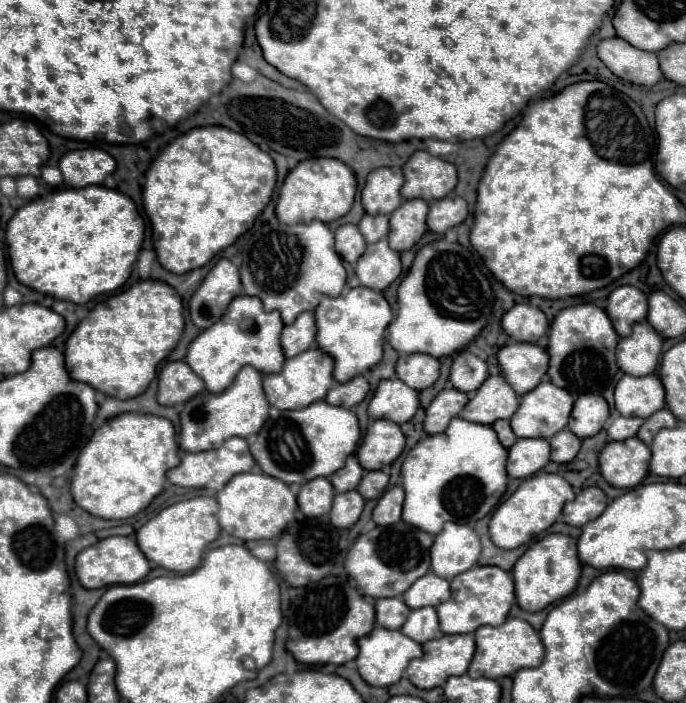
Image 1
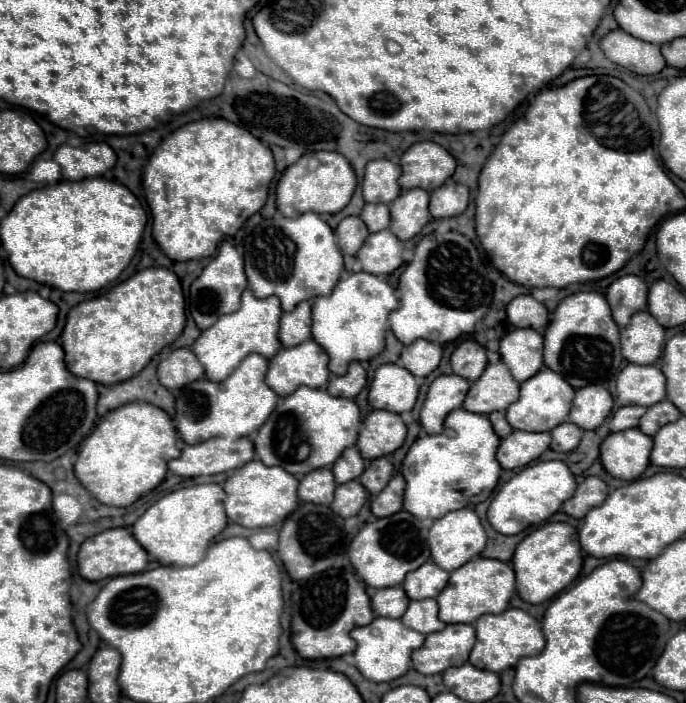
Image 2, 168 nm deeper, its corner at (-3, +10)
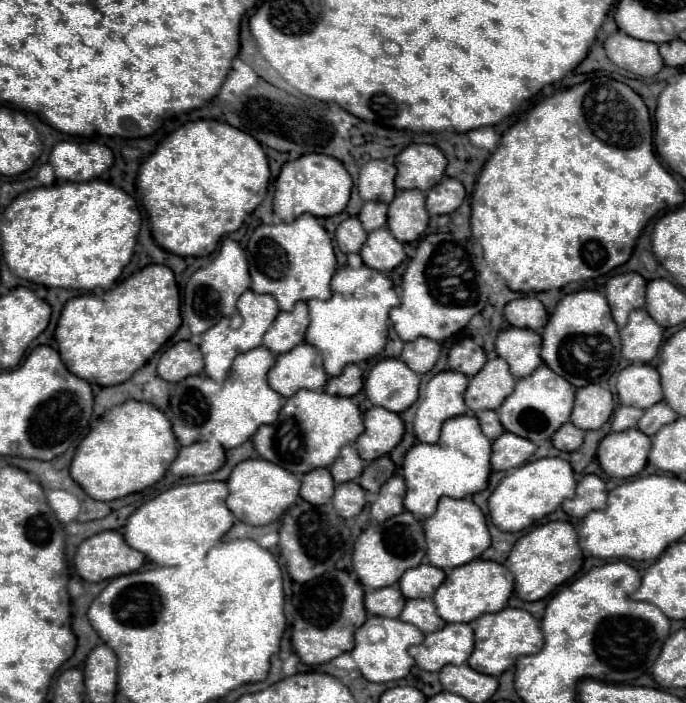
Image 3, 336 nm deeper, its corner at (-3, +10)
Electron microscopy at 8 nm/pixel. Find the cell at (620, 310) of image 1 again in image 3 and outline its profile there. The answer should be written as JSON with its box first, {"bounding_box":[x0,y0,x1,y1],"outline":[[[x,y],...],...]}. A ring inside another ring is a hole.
{"bounding_box":[605,272,647,328],"outline":[[[637,272],[617,274],[605,286],[605,296],[613,314],[613,320],[619,328],[627,324],[627,316],[635,308],[643,308],[645,304],[645,288],[647,280]]]}

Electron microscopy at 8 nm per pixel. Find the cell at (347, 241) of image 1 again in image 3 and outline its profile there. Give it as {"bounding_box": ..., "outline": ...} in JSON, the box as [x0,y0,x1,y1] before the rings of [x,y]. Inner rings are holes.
{"bounding_box":[337,218,367,254],"outline":[[[347,218],[339,224],[337,232],[337,246],[341,252],[351,254],[351,252],[359,252],[363,242],[367,240],[367,232],[363,230],[363,226],[359,224],[357,218]]]}

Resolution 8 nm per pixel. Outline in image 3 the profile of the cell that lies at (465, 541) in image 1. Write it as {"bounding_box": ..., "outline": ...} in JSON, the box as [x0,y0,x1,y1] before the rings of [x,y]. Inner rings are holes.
{"bounding_box":[423,496,491,570],"outline":[[[443,496],[439,500],[435,514],[425,520],[423,530],[425,530],[425,540],[427,540],[427,558],[433,566],[443,568],[443,570],[457,568],[479,558],[491,544],[487,520],[481,508],[471,498],[455,500],[455,498]]]}

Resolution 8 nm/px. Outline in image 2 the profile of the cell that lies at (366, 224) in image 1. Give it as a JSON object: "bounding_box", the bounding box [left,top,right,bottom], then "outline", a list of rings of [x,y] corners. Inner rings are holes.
{"bounding_box":[361,204,389,232],"outline":[[[365,204],[361,220],[367,224],[369,232],[379,232],[389,228],[389,206],[387,204]]]}

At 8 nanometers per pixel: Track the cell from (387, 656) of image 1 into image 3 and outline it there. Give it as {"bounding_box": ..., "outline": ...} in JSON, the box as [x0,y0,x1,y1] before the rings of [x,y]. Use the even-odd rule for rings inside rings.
{"bounding_box":[351,616,425,682],"outline":[[[369,616],[365,624],[355,632],[355,648],[351,650],[351,656],[357,662],[361,674],[369,682],[393,682],[409,674],[413,666],[413,660],[409,656],[409,646],[421,644],[423,638],[425,634],[419,628],[407,622],[401,622],[399,618]]]}

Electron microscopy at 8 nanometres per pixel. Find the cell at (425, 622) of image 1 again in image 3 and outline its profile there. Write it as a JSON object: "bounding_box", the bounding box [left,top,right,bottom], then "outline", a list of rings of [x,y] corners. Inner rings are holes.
{"bounding_box":[399,598,445,632],"outline":[[[417,598],[417,600],[407,600],[405,602],[405,610],[401,612],[399,620],[409,622],[413,626],[417,626],[419,630],[427,632],[435,632],[441,630],[445,626],[445,622],[439,618],[439,614],[435,612],[435,604],[431,598]]]}

